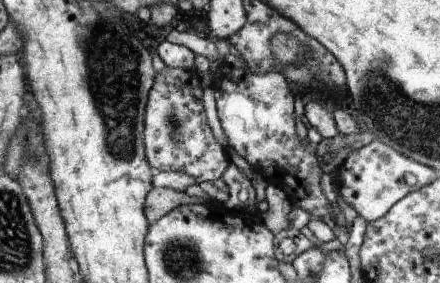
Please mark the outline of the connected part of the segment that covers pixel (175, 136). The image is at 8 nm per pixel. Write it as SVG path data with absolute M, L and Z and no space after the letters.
M165 68L156 73L156 84L150 90L146 108L146 130L144 141L146 144L148 161L160 171L181 171L196 178L198 184L203 181L216 181L224 176L233 158L227 153L225 146L215 138L203 101L203 78L196 70Z

